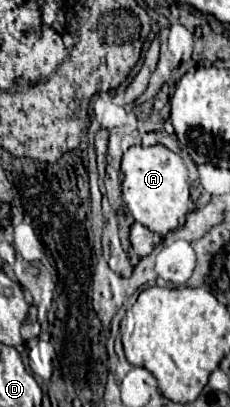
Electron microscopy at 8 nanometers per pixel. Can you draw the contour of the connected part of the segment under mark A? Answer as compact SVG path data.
M164 145L130 147L121 160L120 183L122 199L138 223L160 235L166 235L184 225L190 203L190 185L186 165L178 153L166 149Z

